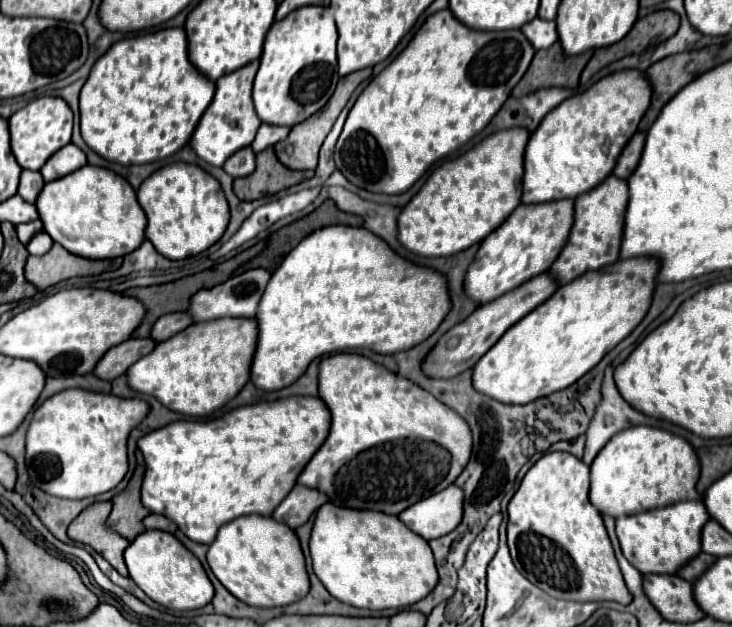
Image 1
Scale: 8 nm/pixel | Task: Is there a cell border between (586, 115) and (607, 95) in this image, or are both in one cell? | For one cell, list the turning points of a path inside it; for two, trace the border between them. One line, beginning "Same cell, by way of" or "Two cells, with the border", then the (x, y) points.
Same cell, by way of (598, 117)

